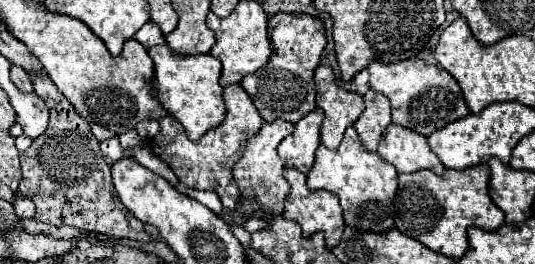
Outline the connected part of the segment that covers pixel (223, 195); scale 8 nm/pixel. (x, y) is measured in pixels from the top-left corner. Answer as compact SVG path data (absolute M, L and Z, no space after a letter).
M230 84L224 88L224 102L228 110L226 120L218 128L210 130L198 142L192 142L186 138L186 130L174 116L166 116L166 118L160 118L160 132L148 142L148 146L158 158L162 158L174 170L180 182L196 190L214 190L220 196L224 208L234 208L236 198L240 196L240 190L238 190L238 184L234 182L232 166L242 156L242 148L246 140L254 136L264 122L256 106L252 104L250 96L246 94L246 90L242 90L240 84Z

